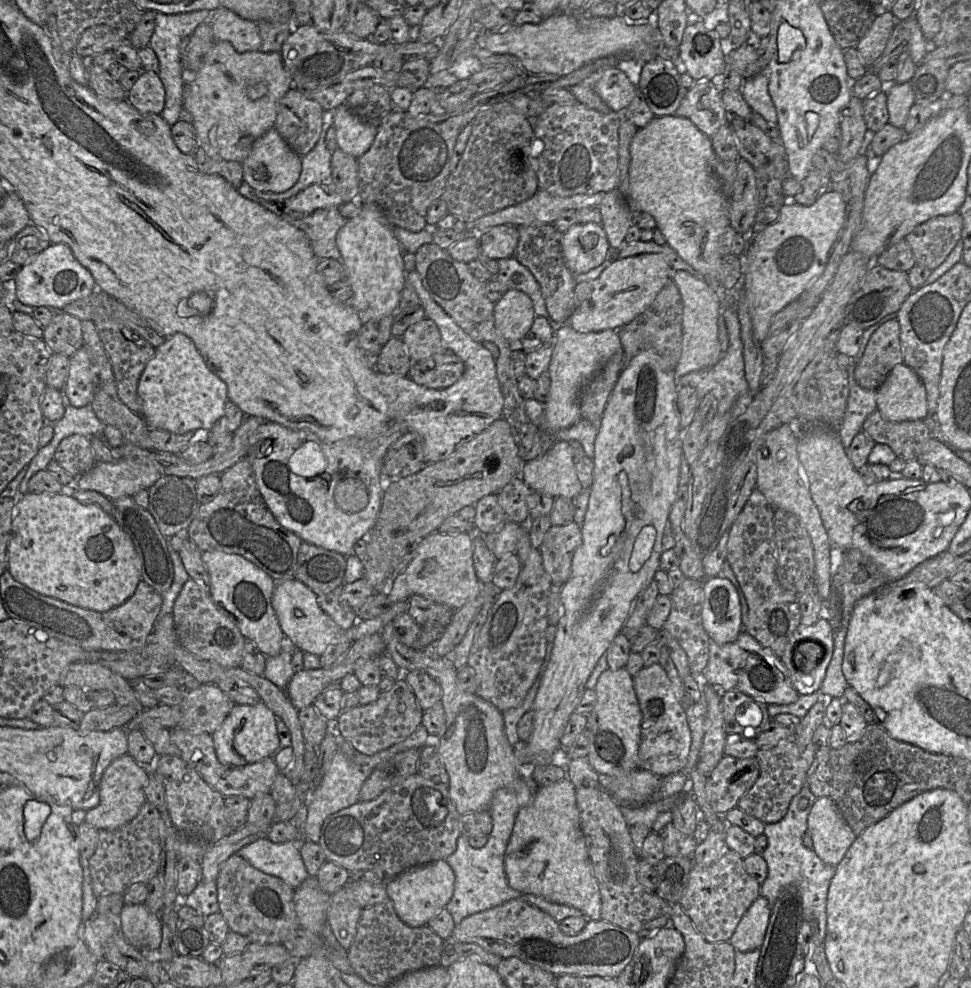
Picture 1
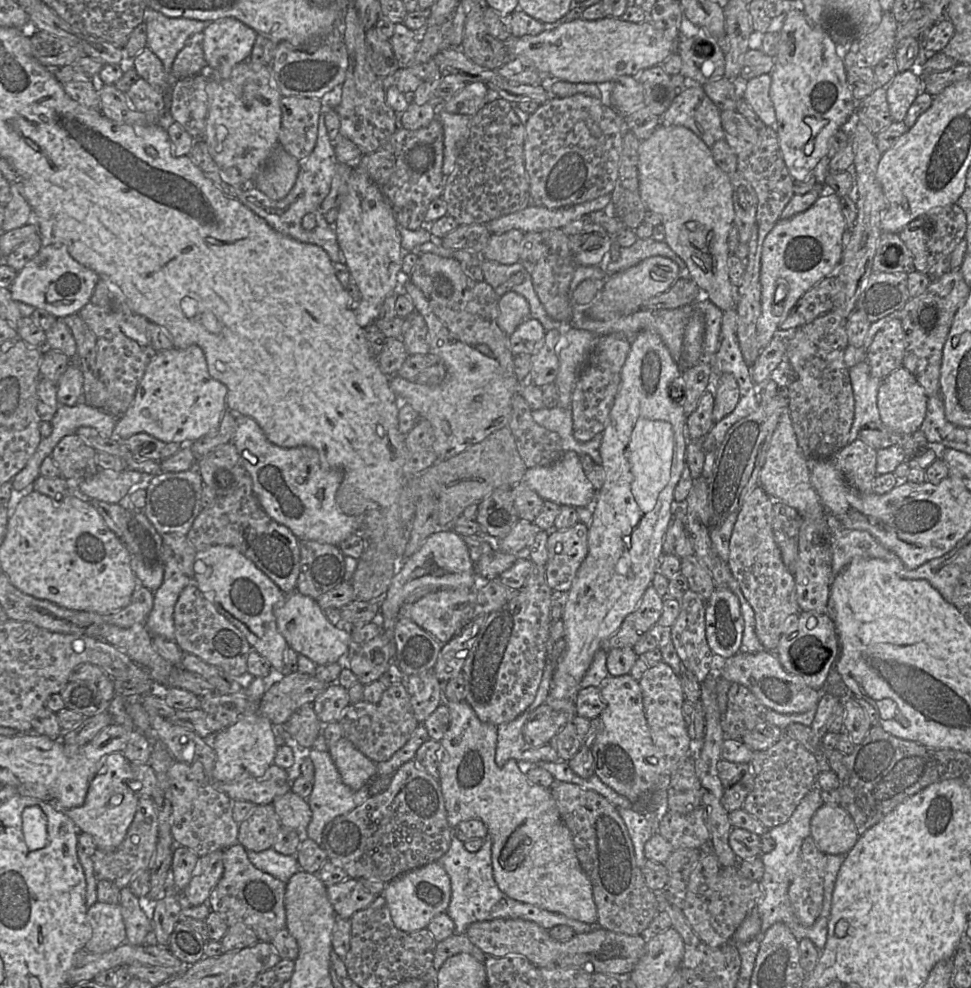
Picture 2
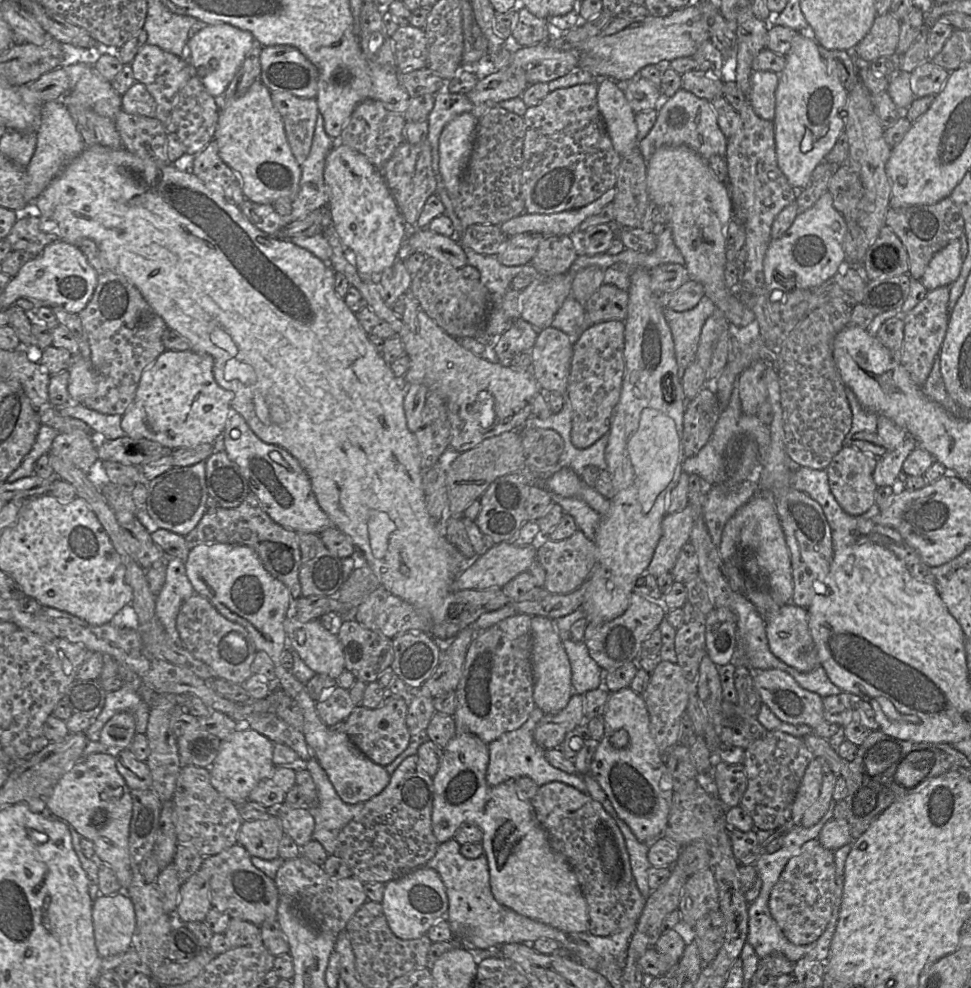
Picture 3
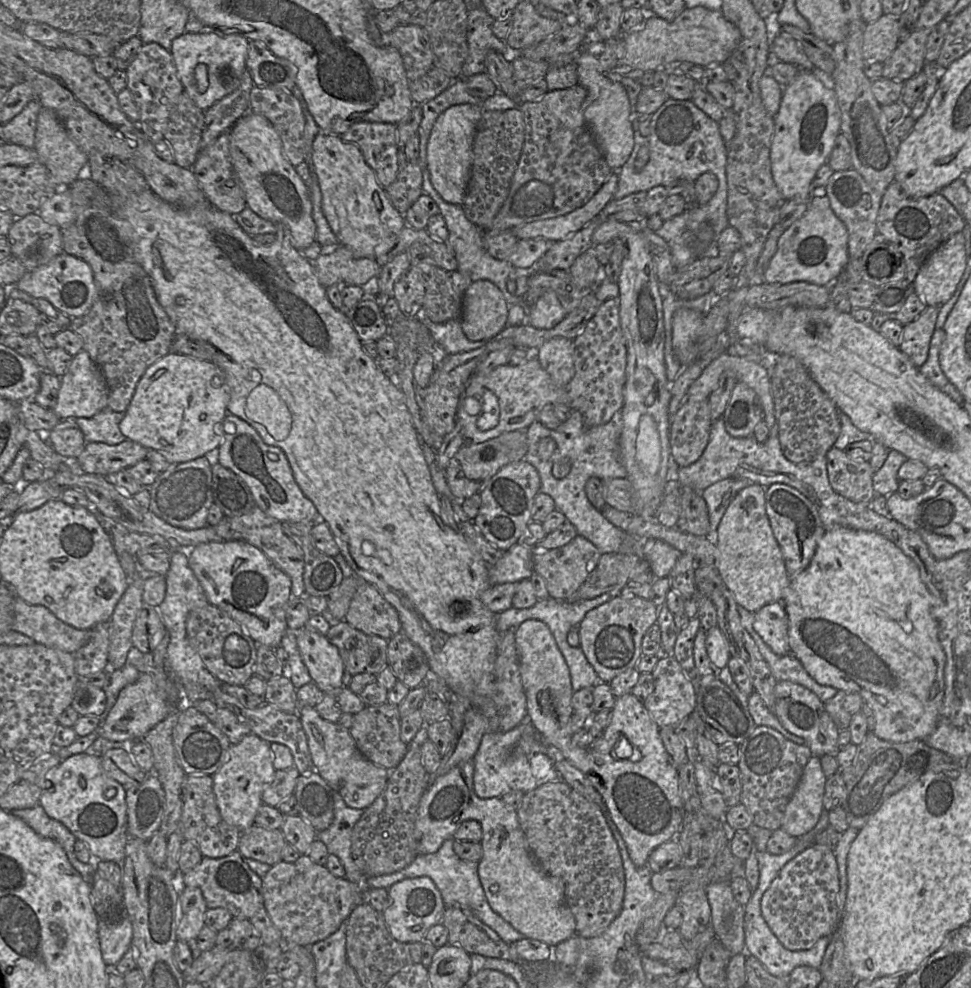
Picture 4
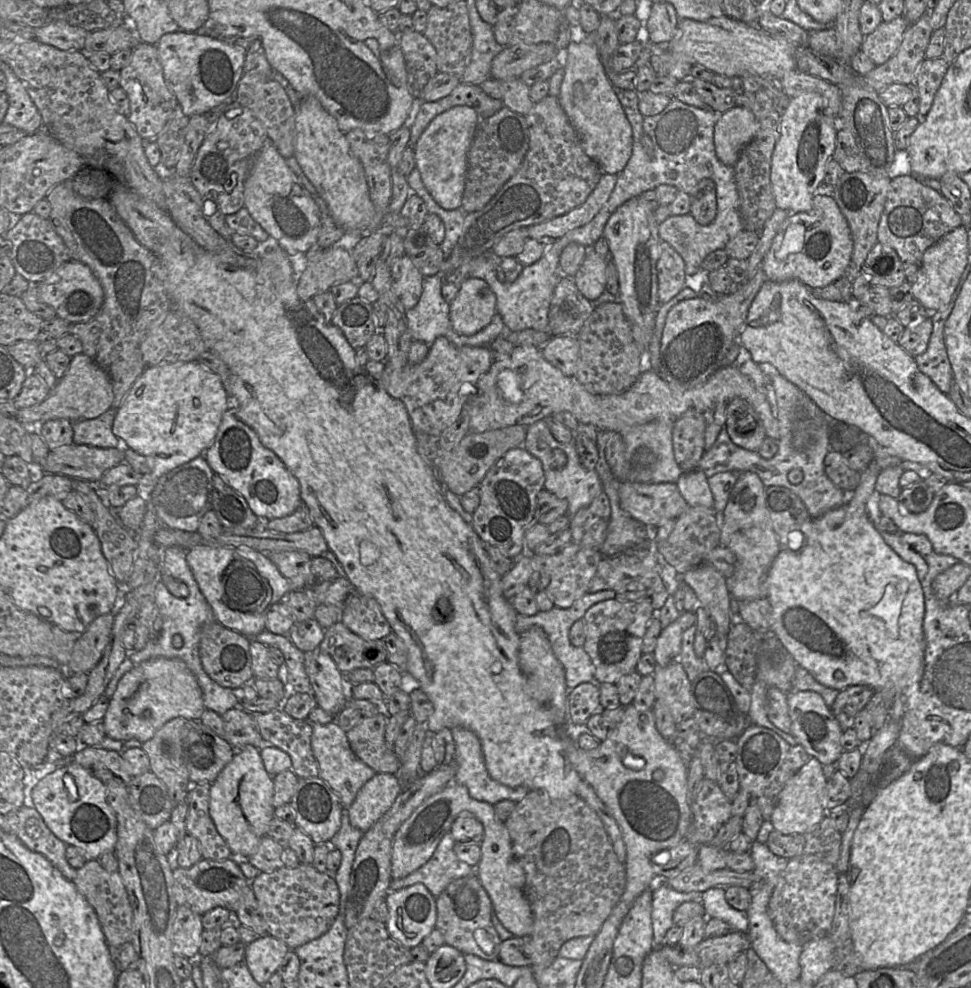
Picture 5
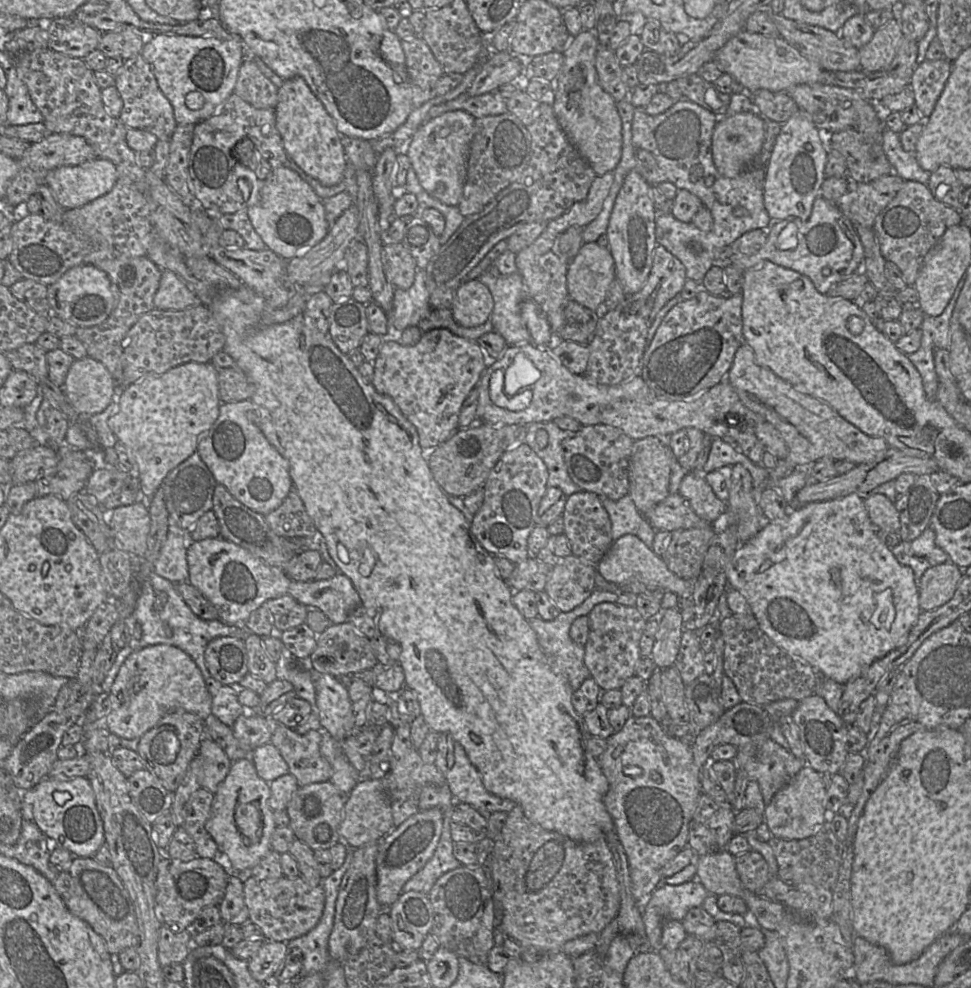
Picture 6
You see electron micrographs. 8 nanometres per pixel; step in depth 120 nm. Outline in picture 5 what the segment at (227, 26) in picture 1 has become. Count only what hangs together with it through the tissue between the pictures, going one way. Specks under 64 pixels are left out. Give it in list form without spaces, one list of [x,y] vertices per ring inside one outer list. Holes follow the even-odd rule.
[[[185,31],[164,34],[155,46],[165,82],[186,116],[203,114],[226,103],[234,96],[239,80],[244,73],[246,51],[242,46],[228,44],[206,33]]]

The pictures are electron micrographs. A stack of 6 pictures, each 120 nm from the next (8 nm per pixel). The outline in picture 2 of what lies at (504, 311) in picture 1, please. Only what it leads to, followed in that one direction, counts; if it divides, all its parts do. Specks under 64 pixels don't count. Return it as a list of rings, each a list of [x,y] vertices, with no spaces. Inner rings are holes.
[[[506,292],[498,300],[497,323],[507,336],[510,336],[524,320],[530,318],[529,313],[527,300],[516,292]]]

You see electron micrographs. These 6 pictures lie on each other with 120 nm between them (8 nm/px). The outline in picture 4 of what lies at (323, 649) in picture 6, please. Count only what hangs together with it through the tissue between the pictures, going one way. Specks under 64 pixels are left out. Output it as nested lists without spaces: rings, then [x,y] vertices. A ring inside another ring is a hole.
[[[344,619],[331,626],[326,637],[338,648],[345,671],[352,676],[360,673],[377,675],[388,666],[388,640],[377,635],[367,635]]]

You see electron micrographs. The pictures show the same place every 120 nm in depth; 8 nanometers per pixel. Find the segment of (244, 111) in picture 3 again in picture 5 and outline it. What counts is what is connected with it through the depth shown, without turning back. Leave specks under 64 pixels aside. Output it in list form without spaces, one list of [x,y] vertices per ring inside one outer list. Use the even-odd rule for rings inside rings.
[[[267,140],[257,153],[245,180],[244,207],[289,256],[298,252],[306,253],[317,242],[320,219],[314,197],[305,189],[271,140]]]

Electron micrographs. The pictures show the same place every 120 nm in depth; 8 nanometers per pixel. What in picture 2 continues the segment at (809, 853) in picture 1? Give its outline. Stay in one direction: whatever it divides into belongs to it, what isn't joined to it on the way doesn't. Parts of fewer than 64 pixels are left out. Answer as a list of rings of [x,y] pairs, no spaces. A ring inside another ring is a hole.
[[[813,786],[801,799],[790,818],[784,824],[767,830],[768,836],[775,842],[775,847],[772,851],[760,855],[760,859],[764,865],[764,873],[759,881],[761,895],[756,902],[755,908],[761,919],[762,934],[776,922],[782,922],[790,929],[797,941],[800,942],[802,939],[808,938],[822,951],[827,941],[833,890],[838,871],[845,859],[845,855],[825,854],[826,866],[823,878],[822,910],[812,926],[804,927],[799,923],[788,896],[788,888],[797,875],[802,843],[806,837],[811,835],[811,818],[816,810],[824,804],[820,791],[821,788],[819,786]]]

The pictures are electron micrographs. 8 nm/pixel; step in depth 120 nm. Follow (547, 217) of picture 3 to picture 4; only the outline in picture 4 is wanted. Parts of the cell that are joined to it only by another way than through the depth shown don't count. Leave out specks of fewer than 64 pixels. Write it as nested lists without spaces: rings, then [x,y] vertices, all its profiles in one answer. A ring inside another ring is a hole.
[[[611,173],[606,182],[583,206],[567,214],[544,220],[525,223],[511,229],[518,239],[542,238],[558,242],[572,236],[588,225],[613,199],[619,175]]]

